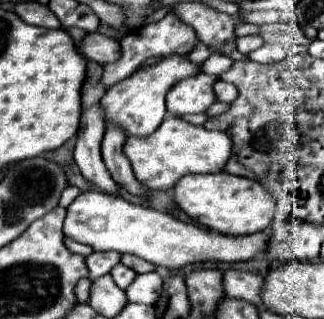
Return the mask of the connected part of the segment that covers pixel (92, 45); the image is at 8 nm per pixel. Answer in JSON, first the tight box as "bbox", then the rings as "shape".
{"bbox":[77,31,121,65],"shape":[[[99,31],[87,33],[87,35],[83,37],[83,43],[77,45],[77,51],[79,51],[83,57],[87,57],[87,59],[91,59],[91,61],[95,61],[95,63],[103,63],[103,65],[113,63],[113,61],[117,61],[117,59],[121,57],[119,41],[107,37],[107,35],[103,35],[103,33],[99,33]]]}

